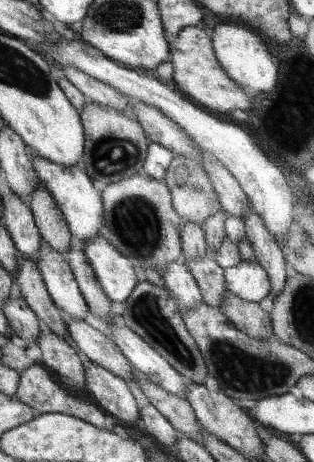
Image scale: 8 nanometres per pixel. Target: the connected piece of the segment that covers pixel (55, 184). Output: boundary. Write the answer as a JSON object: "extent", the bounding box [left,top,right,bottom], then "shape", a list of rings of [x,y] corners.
{"extent":[32,153,103,243],"shape":[[[38,153],[32,156],[33,169],[38,175],[39,182],[49,189],[51,197],[56,201],[58,208],[66,219],[70,232],[82,239],[84,243],[94,238],[103,223],[103,202],[100,190],[94,189],[93,178],[86,174],[77,164],[62,166],[56,164]]]}

